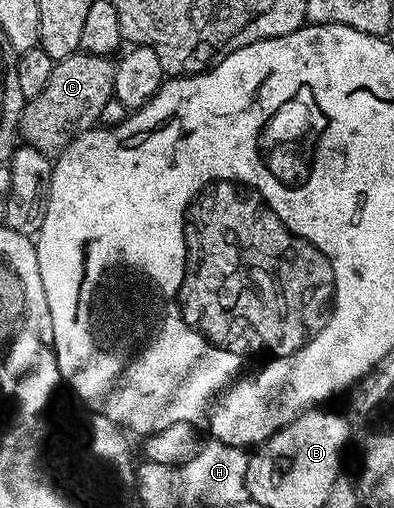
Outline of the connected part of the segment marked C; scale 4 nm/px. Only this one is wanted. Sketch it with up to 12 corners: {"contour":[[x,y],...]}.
{"contour":[[76,52],[26,99],[19,132],[55,156],[98,123],[115,62]]}

